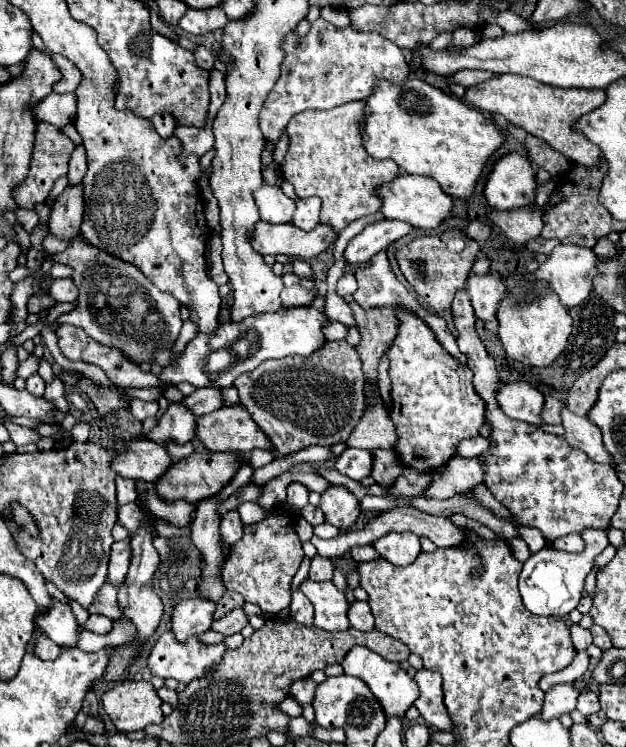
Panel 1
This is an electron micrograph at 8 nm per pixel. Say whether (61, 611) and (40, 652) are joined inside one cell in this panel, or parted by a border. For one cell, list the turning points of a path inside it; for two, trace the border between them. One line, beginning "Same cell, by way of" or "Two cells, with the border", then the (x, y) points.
Two cells, with the border (37, 626), (43, 632), (46, 632), (47, 636), (63, 650)

